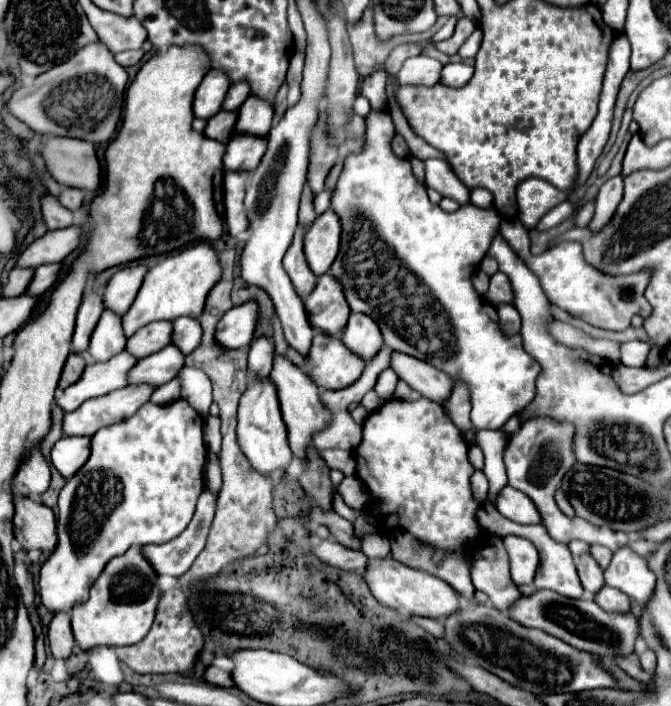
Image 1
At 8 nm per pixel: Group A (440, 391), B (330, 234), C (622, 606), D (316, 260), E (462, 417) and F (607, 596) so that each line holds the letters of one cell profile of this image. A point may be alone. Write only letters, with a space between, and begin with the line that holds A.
A
B D
C F
E

